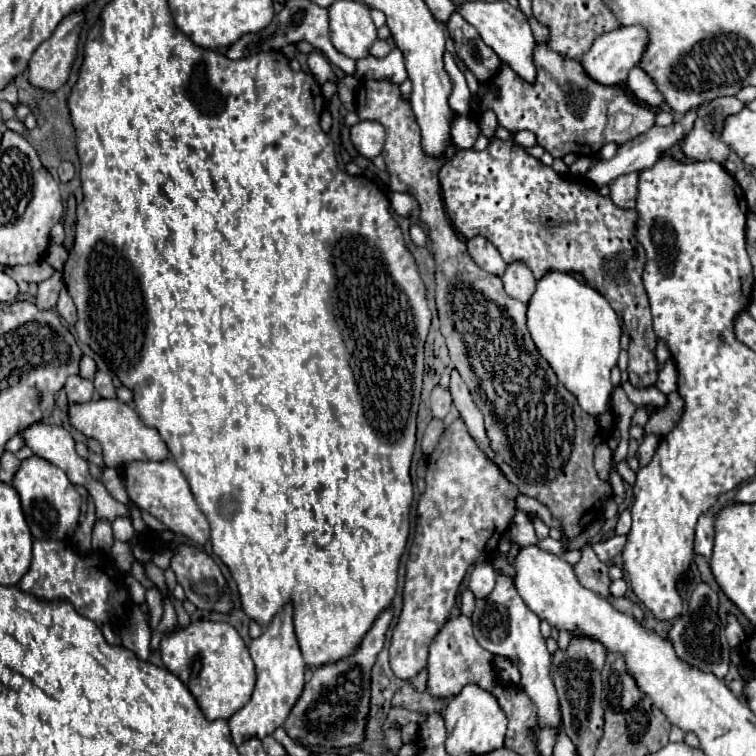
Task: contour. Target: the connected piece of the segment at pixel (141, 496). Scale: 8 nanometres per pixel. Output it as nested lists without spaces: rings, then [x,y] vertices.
[[[166,458],[160,462],[152,462],[152,460],[126,462],[124,464],[124,478],[126,478],[128,496],[138,508],[142,508],[144,512],[158,518],[172,532],[182,534],[196,544],[204,544],[208,540],[208,536],[210,536],[208,520],[200,512],[200,508],[196,506],[196,500],[190,492],[188,482],[172,458]]]

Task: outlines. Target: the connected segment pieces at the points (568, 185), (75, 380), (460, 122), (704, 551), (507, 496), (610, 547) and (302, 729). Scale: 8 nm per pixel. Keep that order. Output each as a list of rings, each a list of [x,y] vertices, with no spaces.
[[[494,138],[486,150],[458,150],[452,160],[448,160],[440,170],[440,184],[444,194],[446,212],[456,226],[456,230],[464,238],[486,236],[502,254],[504,262],[522,260],[536,278],[544,274],[544,270],[564,270],[564,272],[582,272],[586,284],[600,290],[600,294],[608,296],[612,306],[622,316],[624,328],[630,334],[628,348],[628,378],[636,388],[654,386],[658,378],[656,364],[656,336],[652,330],[652,316],[648,308],[648,296],[642,286],[642,268],[646,262],[644,248],[634,238],[634,222],[636,210],[620,210],[612,204],[608,196],[598,196],[594,186],[588,186],[584,178],[570,182],[556,174],[552,168],[544,166],[538,158],[524,152],[524,148],[514,146],[512,142],[504,142]]]
[[[72,374],[72,376],[68,376],[64,388],[66,388],[68,402],[86,402],[86,400],[90,400],[92,394],[94,394],[92,380],[82,378],[80,374]]]
[[[454,114],[452,122],[450,122],[450,134],[452,134],[452,142],[458,148],[472,148],[472,144],[476,142],[476,138],[480,134],[480,128],[472,118]]]
[[[704,514],[704,516],[698,518],[694,552],[710,558],[712,556],[712,546],[714,546],[714,518],[710,518],[710,516]]]
[[[458,418],[440,436],[438,448],[428,458],[426,490],[418,500],[418,528],[406,564],[404,608],[394,628],[394,642],[402,658],[390,658],[398,678],[412,678],[428,658],[428,644],[450,618],[460,582],[470,564],[492,558],[500,536],[514,516],[514,498],[518,488],[508,482],[498,466],[492,466]]]
[[[612,536],[606,542],[594,542],[590,546],[592,546],[592,550],[598,554],[598,558],[602,562],[608,562],[608,560],[612,560],[614,556],[618,556],[624,550],[626,536]]]
[[[390,606],[376,618],[374,626],[368,630],[354,656],[314,670],[312,680],[304,686],[302,696],[298,698],[290,716],[284,722],[284,728],[292,740],[300,744],[320,746],[324,750],[356,746],[364,740],[364,718],[368,714],[370,698],[370,670],[376,662],[378,652],[384,646],[384,636],[392,622],[392,616],[394,608]]]

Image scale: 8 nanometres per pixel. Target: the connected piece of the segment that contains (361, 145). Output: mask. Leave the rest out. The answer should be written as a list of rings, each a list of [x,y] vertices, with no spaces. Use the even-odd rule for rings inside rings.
[[[358,122],[350,128],[350,138],[364,158],[376,158],[384,148],[384,126],[380,122]]]

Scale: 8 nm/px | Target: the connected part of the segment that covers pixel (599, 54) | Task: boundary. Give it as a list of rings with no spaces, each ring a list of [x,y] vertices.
[[[622,26],[618,30],[612,30],[608,34],[602,34],[596,38],[588,54],[582,58],[584,70],[588,70],[590,78],[596,78],[596,82],[604,82],[606,86],[612,84],[622,84],[628,78],[628,72],[642,60],[646,48],[648,48],[648,32],[644,26]]]

